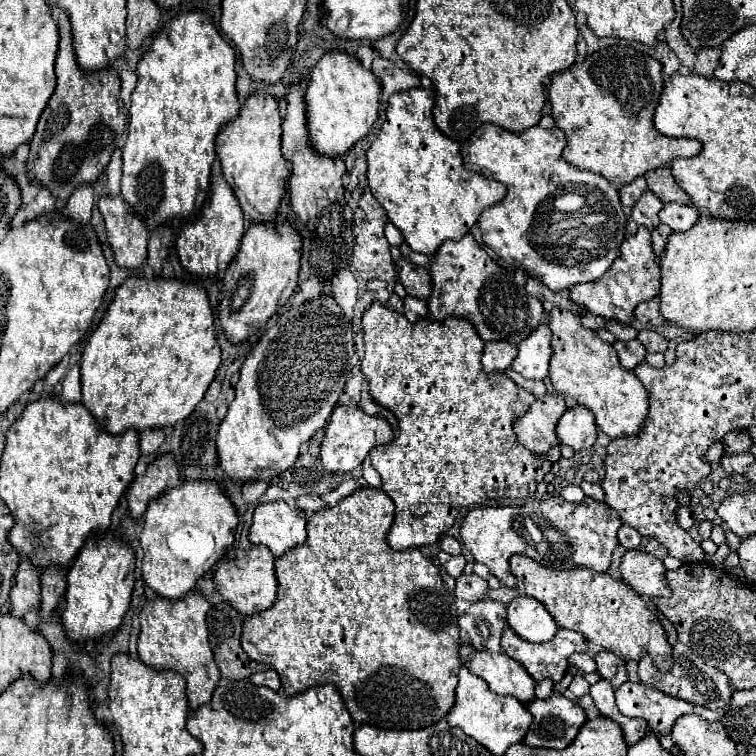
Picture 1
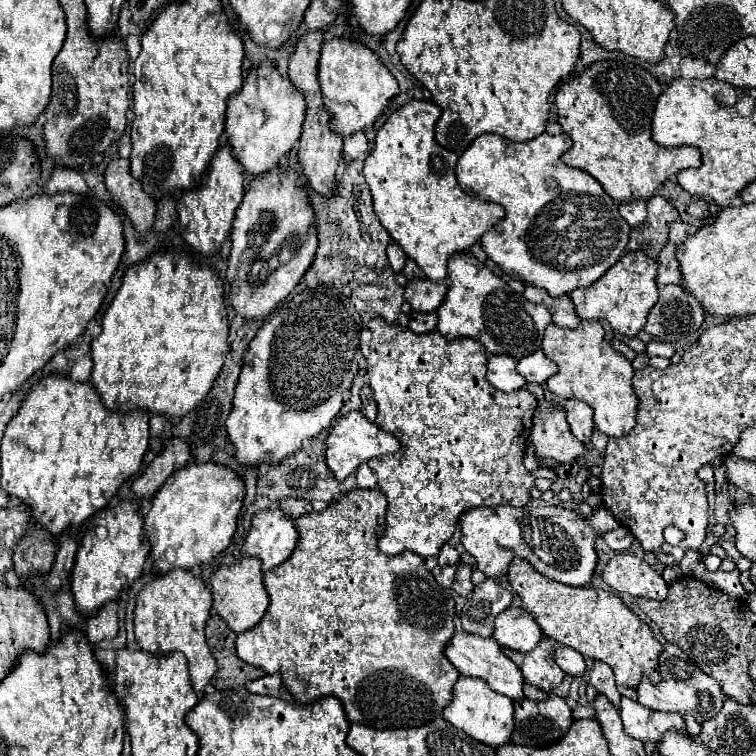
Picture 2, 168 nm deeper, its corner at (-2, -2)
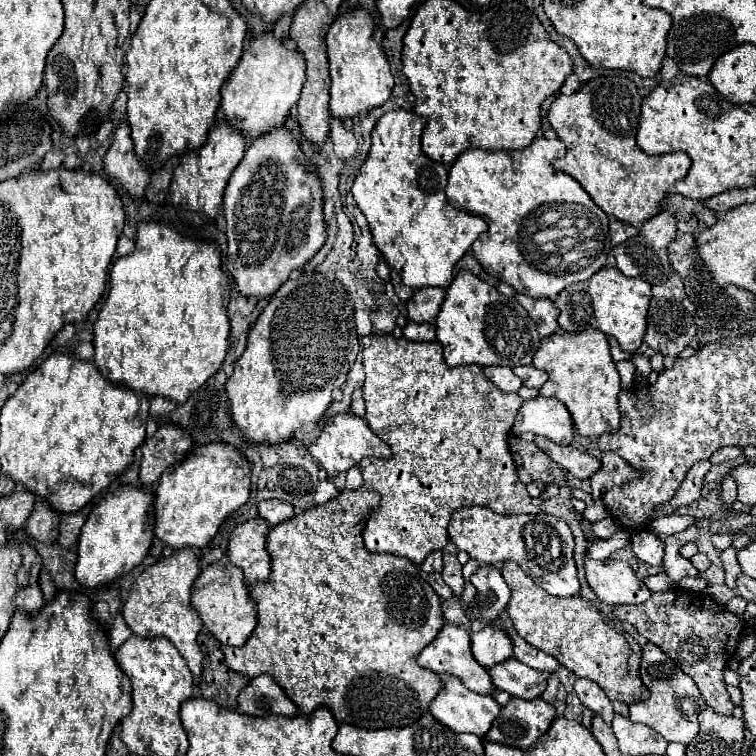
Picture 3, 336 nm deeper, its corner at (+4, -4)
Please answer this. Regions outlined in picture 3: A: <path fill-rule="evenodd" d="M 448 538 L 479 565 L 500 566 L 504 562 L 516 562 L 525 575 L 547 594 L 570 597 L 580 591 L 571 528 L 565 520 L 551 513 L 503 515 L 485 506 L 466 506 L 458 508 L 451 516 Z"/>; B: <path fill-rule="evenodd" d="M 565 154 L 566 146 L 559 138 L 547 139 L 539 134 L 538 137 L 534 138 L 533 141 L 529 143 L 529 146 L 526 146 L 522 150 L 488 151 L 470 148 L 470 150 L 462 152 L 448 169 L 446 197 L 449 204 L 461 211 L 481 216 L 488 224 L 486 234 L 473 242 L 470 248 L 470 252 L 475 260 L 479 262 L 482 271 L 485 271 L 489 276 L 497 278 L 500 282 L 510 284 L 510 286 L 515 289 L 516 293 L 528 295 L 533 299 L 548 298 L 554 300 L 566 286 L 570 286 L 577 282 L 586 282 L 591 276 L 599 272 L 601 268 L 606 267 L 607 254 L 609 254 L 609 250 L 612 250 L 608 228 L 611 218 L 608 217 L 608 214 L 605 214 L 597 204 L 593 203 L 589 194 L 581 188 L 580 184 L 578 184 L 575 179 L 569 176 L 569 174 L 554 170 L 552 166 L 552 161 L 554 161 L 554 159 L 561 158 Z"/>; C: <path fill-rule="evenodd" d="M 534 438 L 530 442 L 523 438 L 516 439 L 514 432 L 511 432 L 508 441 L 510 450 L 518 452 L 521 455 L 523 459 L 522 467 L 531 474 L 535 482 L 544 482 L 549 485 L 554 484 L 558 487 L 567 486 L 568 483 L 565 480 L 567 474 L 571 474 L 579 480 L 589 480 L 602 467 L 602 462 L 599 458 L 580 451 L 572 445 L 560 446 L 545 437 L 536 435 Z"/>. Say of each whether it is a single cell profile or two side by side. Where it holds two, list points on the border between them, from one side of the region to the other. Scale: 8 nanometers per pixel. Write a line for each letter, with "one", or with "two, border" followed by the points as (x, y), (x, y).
A: one
B: one
C: two, border (531, 441), (550, 457), (568, 473)

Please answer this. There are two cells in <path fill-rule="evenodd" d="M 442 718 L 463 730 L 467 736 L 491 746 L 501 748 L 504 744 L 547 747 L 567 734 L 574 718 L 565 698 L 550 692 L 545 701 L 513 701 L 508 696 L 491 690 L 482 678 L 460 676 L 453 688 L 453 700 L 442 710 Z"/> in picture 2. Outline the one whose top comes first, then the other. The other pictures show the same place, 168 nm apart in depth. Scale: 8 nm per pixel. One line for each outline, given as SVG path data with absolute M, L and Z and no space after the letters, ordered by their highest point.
M460 676L453 688L453 700L442 710L442 718L473 740L498 749L511 743L515 728L515 701L491 690L482 678Z
M552 692L542 702L517 700L511 743L539 748L551 746L567 734L573 721L565 698Z

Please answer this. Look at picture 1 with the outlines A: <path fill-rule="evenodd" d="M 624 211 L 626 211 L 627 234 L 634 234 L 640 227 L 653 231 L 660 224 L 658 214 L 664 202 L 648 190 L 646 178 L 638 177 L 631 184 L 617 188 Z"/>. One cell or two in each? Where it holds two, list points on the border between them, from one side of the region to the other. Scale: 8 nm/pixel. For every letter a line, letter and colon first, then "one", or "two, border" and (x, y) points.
A: two, border (647, 188), (636, 201), (627, 214)

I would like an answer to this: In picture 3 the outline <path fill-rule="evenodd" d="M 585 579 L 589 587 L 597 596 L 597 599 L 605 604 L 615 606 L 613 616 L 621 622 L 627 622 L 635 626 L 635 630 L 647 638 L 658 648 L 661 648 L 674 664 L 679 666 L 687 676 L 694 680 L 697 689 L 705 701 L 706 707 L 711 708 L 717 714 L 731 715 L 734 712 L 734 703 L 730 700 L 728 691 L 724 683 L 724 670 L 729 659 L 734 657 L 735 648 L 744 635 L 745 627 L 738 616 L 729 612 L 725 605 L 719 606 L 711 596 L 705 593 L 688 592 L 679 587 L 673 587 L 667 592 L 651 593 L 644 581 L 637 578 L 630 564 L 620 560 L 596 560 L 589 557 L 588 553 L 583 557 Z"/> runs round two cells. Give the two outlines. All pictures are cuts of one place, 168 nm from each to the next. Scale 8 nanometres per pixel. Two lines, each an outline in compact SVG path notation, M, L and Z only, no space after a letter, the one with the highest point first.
M588 553L583 557L583 566L585 579L589 583L589 587L597 596L597 599L611 606L617 605L637 605L643 604L651 597L651 592L645 586L644 581L637 578L630 564L620 560L596 560L594 557L589 557Z
M673 587L667 592L651 593L646 602L637 605L617 605L613 616L621 622L635 626L635 630L661 648L674 664L694 680L706 707L717 714L731 715L734 703L730 700L724 683L724 670L735 648L744 635L745 627L738 616L719 606L705 593L688 592Z

